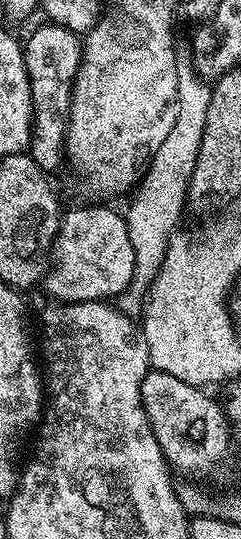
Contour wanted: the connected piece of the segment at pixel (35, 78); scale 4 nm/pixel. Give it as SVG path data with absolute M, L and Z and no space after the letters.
M43 23L28 35L23 45L25 71L31 92L31 144L29 156L51 175L65 161L65 138L67 136L67 112L71 106L71 85L79 70L79 60L83 57L80 34L60 25Z

